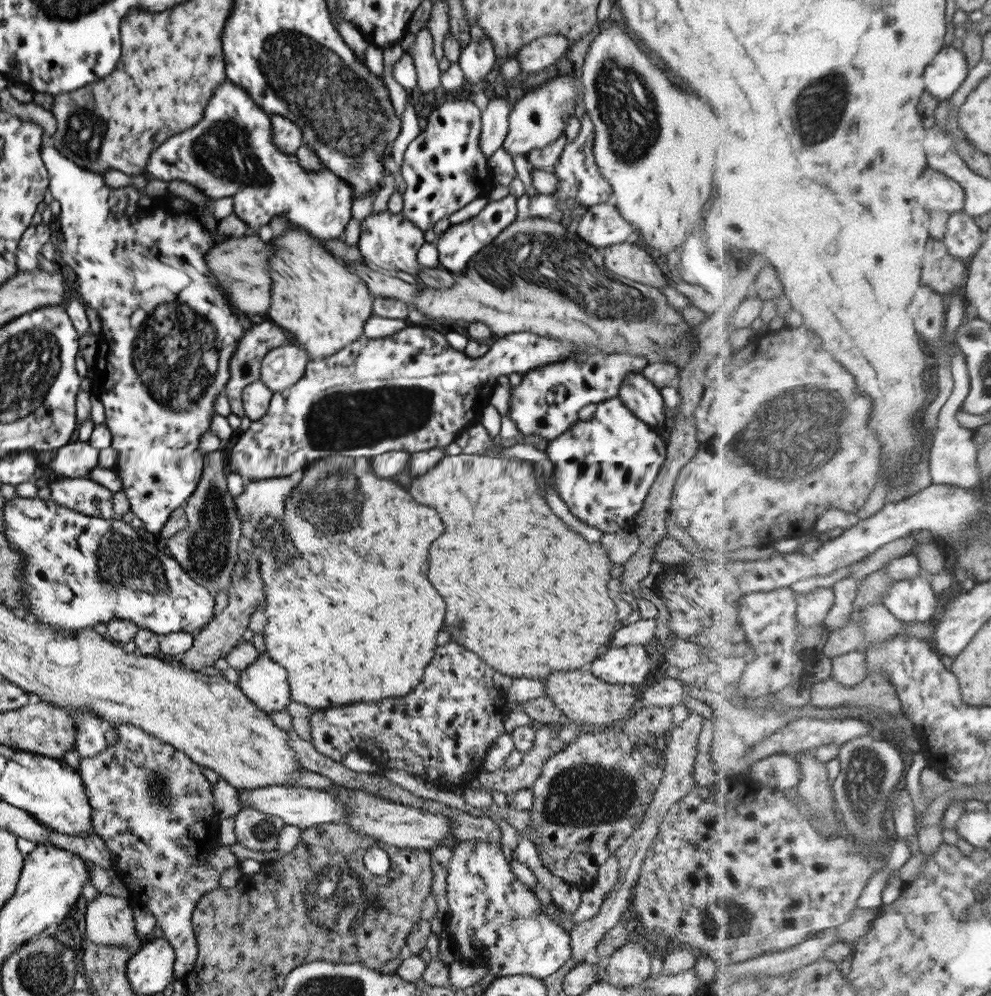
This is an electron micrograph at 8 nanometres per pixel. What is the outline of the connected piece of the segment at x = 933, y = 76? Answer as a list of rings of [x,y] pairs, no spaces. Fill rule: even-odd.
[[[945,46],[925,67],[926,90],[940,102],[951,100],[967,81],[970,70],[962,49]]]

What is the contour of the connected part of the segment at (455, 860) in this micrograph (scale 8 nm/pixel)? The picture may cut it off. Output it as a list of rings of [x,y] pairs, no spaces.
[[[474,840],[453,844],[445,879],[449,912],[444,928],[453,936],[462,962],[487,966],[494,977],[527,974],[543,979],[570,958],[569,933],[541,911],[529,886],[517,881],[499,845]]]

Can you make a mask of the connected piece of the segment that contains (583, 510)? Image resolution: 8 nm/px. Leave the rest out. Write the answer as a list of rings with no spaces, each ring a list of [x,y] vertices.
[[[617,396],[599,402],[596,404],[591,420],[577,419],[577,422],[565,432],[546,441],[543,451],[549,458],[549,462],[553,464],[553,473],[550,478],[553,490],[557,492],[561,502],[567,506],[567,510],[578,520],[585,522],[587,526],[593,526],[605,534],[624,530],[625,526],[629,526],[627,520],[635,518],[637,512],[641,510],[649,487],[653,484],[665,460],[666,443],[661,437],[661,434],[633,416]]]

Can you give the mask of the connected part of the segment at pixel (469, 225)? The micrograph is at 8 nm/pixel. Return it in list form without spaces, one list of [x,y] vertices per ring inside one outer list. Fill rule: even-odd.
[[[508,194],[497,201],[489,201],[475,216],[460,222],[459,224],[452,224],[445,230],[435,242],[437,250],[437,260],[439,267],[443,271],[450,271],[454,275],[465,270],[467,261],[483,249],[485,245],[491,243],[495,236],[498,236],[511,222],[515,221],[518,217],[515,210],[515,196]]]

